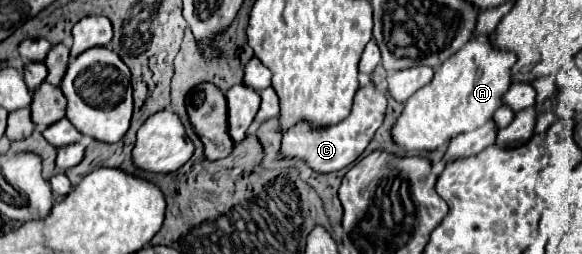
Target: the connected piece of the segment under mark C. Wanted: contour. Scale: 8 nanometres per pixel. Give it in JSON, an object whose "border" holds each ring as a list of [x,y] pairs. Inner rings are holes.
{"border":[[[369,81],[365,87],[359,87],[351,115],[347,119],[343,119],[337,125],[327,125],[327,127],[315,127],[307,121],[299,121],[297,125],[293,125],[291,129],[283,133],[281,153],[285,157],[301,157],[309,163],[309,167],[321,173],[331,173],[331,171],[339,171],[347,167],[365,151],[375,131],[381,127],[385,119],[385,111],[387,111],[387,99],[389,99],[387,93],[381,93],[377,83]]]}

